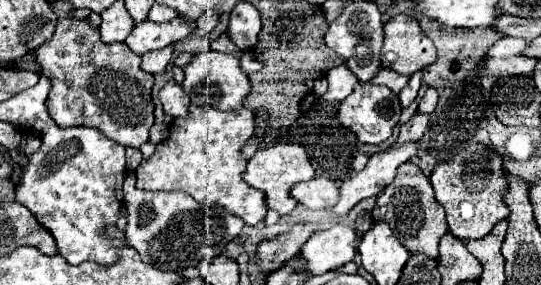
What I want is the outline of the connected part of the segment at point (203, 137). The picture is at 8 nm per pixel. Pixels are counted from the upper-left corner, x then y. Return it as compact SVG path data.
M190 105L190 117L188 117L188 119L176 119L176 121L170 125L170 137L168 137L164 143L160 143L160 145L156 147L156 153L154 153L148 161L142 161L140 167L136 169L136 179L138 179L138 181L136 181L136 187L138 187L138 189L152 189L152 191L184 191L184 193L192 195L198 203L218 203L218 205L226 207L232 215L240 217L246 225L256 225L256 223L260 223L260 221L266 217L266 211L268 211L268 207L264 205L264 193L260 195L258 189L252 189L252 187L246 185L246 183L242 181L242 177L240 177L240 173L244 171L244 165L246 165L246 159L240 157L240 149L242 149L244 141L252 135L252 117L254 117L254 113L252 113L250 109L242 109L242 111L238 111L238 113L224 113L224 111L218 111L218 109L212 109L212 107Z

